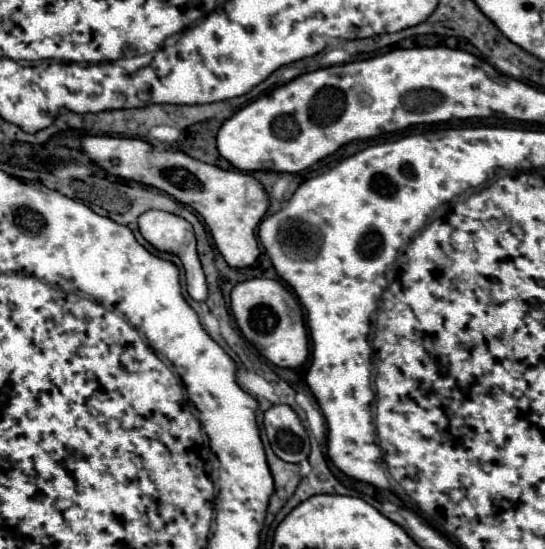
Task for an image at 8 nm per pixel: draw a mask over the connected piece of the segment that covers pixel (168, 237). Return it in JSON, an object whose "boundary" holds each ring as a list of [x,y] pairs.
{"boundary":[[[151,209],[151,211],[145,211],[145,213],[139,217],[139,231],[141,231],[143,239],[149,241],[155,249],[159,249],[159,251],[167,249],[167,251],[175,253],[175,255],[183,261],[189,295],[191,295],[195,301],[205,301],[205,299],[207,299],[207,283],[205,283],[205,275],[203,275],[201,263],[199,263],[199,255],[197,255],[197,241],[195,241],[193,225],[189,225],[189,221],[185,221],[185,219],[179,217],[179,215],[173,215],[173,213],[167,213],[167,211],[155,211],[155,209]]]}

